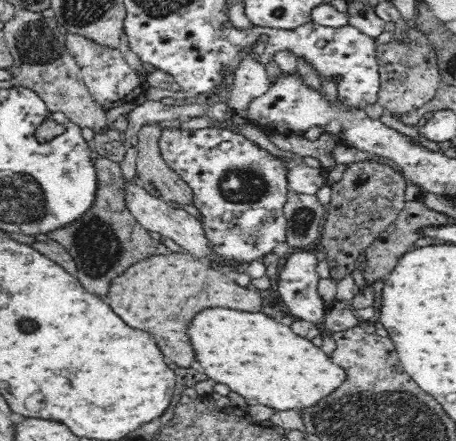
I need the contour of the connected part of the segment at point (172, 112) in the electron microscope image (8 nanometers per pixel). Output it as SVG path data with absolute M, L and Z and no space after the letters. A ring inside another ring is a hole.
M146 100L142 104L135 106L132 111L127 113L128 125L124 131L126 147L137 147L138 131L144 125L171 120L179 116L179 111L174 105L168 106L162 101Z

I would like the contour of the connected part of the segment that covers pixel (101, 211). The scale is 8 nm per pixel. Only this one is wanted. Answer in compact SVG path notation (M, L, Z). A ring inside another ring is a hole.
M94 155L93 165L96 169L97 189L93 205L70 224L47 232L52 240L58 242L76 262L75 278L80 285L92 294L107 296L112 280L122 276L132 264L140 263L146 257L164 253L164 245L144 228L128 209L125 200L126 181L122 176L120 165L107 158Z

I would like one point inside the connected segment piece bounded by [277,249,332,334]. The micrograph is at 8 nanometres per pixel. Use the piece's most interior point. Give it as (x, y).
(298, 281)

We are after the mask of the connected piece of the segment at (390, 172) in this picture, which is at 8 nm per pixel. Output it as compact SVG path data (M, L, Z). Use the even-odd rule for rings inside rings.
M376 160L352 162L347 166L341 179L330 184L331 202L319 240L325 250L322 258L330 267L330 279L336 283L352 275L358 256L395 221L406 202L407 184L400 171Z

